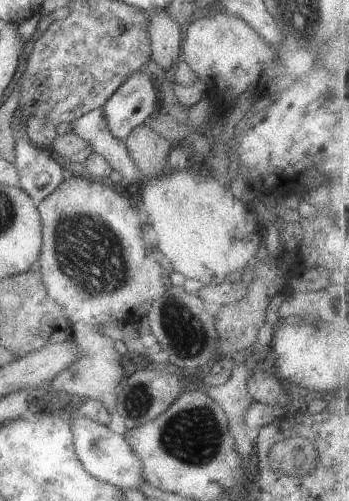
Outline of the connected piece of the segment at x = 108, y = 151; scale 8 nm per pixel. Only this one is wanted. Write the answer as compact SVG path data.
M103 108L91 110L90 112L85 113L85 115L81 115L79 119L75 119L75 121L73 121L72 129L73 132L77 133L77 135L80 135L85 141L88 141L91 144L93 152L99 153L101 157L106 159L107 163L111 165L111 169L119 171L123 179L121 188L126 185L143 183L140 171L133 159L131 159L131 155L129 155L125 142L118 140L111 131L109 131Z

